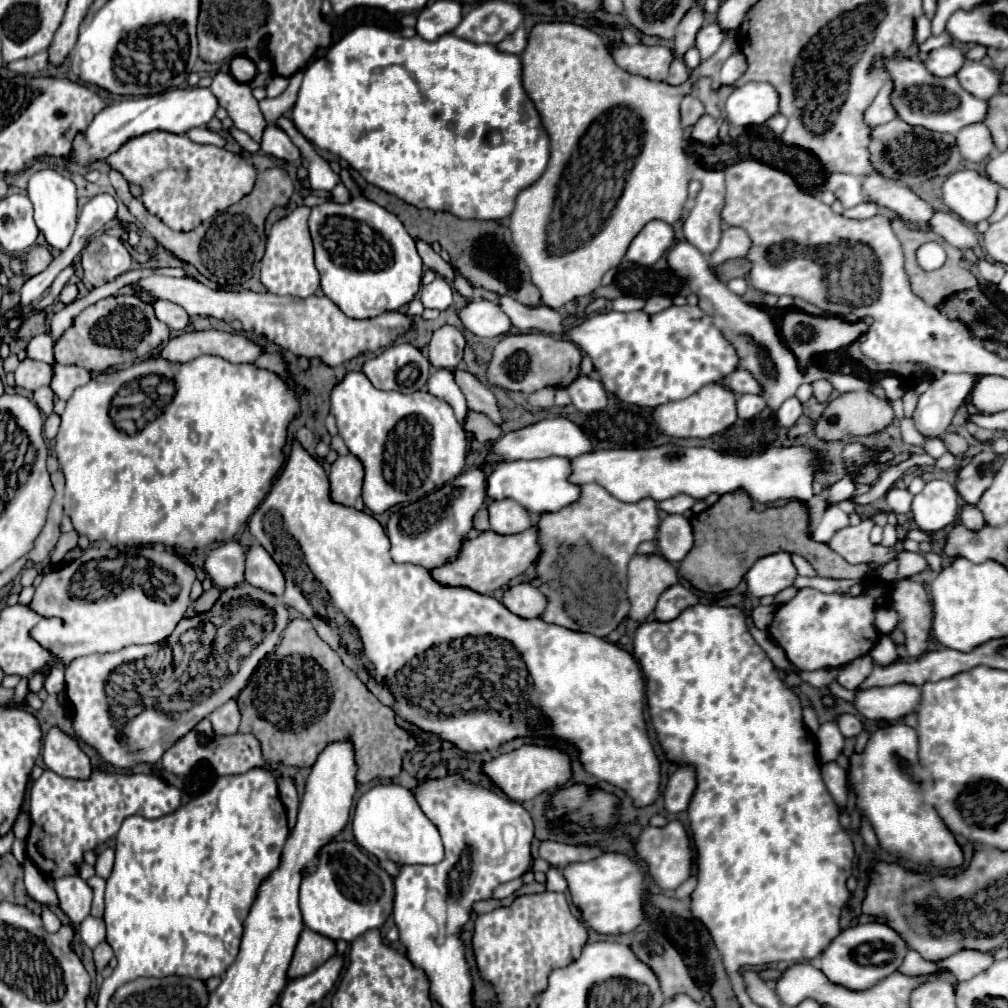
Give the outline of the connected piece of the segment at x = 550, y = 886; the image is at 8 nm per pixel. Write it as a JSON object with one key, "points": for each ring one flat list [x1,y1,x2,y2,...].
{"points":[[550,867,546,873,546,877,546,889,548,891,564,892,568,889,568,884,558,868]]}

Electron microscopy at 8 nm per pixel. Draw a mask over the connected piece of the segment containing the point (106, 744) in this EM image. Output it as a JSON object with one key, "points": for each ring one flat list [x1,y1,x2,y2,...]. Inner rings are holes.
{"points":[[248,585,228,587,228,589,222,591,220,599,216,601,216,605,210,611,182,619,178,623,178,627,174,629,174,633,172,633,172,641,178,641,178,637,182,633,186,633,188,629,212,621,222,611,226,601,238,599,238,591,246,591,246,597,250,597,254,603,262,603,264,607,272,607,276,611,276,625,274,625,274,631,268,633,260,641,260,645,256,645,254,651,248,657,242,659,240,671,230,675,230,695,228,693,224,695,224,689,220,687,212,695,194,701,190,705,190,709,180,711,180,713,164,713,162,709,146,707,146,701,138,699,136,661,148,657,152,651,158,649,158,645,130,645,130,647,124,647,124,649,114,651,114,653,104,653,104,655,102,653,94,653,94,655,78,657,78,659,68,663,68,667,64,669,64,675,66,675,66,687,68,687,68,691,66,691,68,693,68,701,74,707,72,727,74,727,76,737,96,751,100,763,104,763,110,769,118,769,118,771,130,771,130,769,134,769,136,765,142,765,142,763,150,763,150,765,158,763,162,759,164,751,168,751,172,745,176,745,204,717,208,717,214,709,218,709,220,705,224,705,232,697,238,697,238,693,246,687,246,683,250,681,250,677,256,671,256,667,260,665,260,661,268,653,272,653,276,649,276,643,280,641,282,631,290,623,290,613,288,613,288,609,286,609,286,605,282,603,280,597,274,597,274,595,266,597,264,595,264,601,260,601,260,599,254,599,256,589,252,589],[132,711,136,715,132,715],[118,723,120,723,120,729,118,729]]}

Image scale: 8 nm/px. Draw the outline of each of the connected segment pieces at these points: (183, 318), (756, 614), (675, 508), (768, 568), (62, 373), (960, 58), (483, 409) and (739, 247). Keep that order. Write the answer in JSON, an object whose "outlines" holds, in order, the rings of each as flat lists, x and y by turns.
{"outlines":[[[150,301,150,305,154,309,156,319,166,323,170,329,184,331,188,327,188,313,180,305,170,301]],[[758,605,758,607,752,611,754,625,756,625,758,629,766,629,766,627,772,623,774,611,776,611,776,607,774,607,774,605,770,605,770,607,762,607,762,605]],[[678,495,676,499,660,501,660,503,658,503,658,509,666,511,666,513,684,513,684,511,688,511,694,503,696,503,696,499,688,499,688,495]],[[780,551,780,553,760,557,750,567,744,579,748,583,748,591,754,597,776,595,778,591,792,585,792,581,796,579,796,569,790,561,790,555]],[[52,363,52,381,50,381,50,389,54,391,54,395,58,399,68,399,74,389,78,389,80,385,90,381,90,373,84,371,82,367,76,365,60,365,60,363]],[[946,45,946,47,930,51,924,65,936,77,950,77,950,75,956,75,956,71,960,71,960,67,964,65,964,59,966,57,960,47]],[[454,371,454,375,456,375,456,381,468,399,468,407,476,413,484,413,496,425,502,425,504,415,502,415,496,395,486,385,482,385,474,375,470,375,468,371]],[[728,227,726,231,722,231,720,247,712,253,710,265,720,265,722,261,744,257,748,253,748,247,750,247,750,239,746,231,740,231,740,227]]]}

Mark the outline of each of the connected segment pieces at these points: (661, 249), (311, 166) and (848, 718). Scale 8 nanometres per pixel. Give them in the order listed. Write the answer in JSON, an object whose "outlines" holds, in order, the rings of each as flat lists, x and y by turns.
{"outlines":[[[650,221,632,239,626,251,626,259,638,265,652,265,672,247,672,243,674,243,672,225,664,221]],[[278,117,274,121,276,127,280,127,290,139,292,143,302,151,302,155,308,159,308,179,310,179,310,187,316,191,332,191,334,185,340,181,340,177,332,171,332,167,328,165,326,159,322,159,314,147,308,143,306,137,302,137,302,133,294,127,294,123,288,117]],[[846,713,846,715,840,715,840,719,838,719,838,729,840,729,840,733,842,733,844,737,856,737,864,727,862,727,862,723,860,723,860,719,858,719,856,715]]]}

